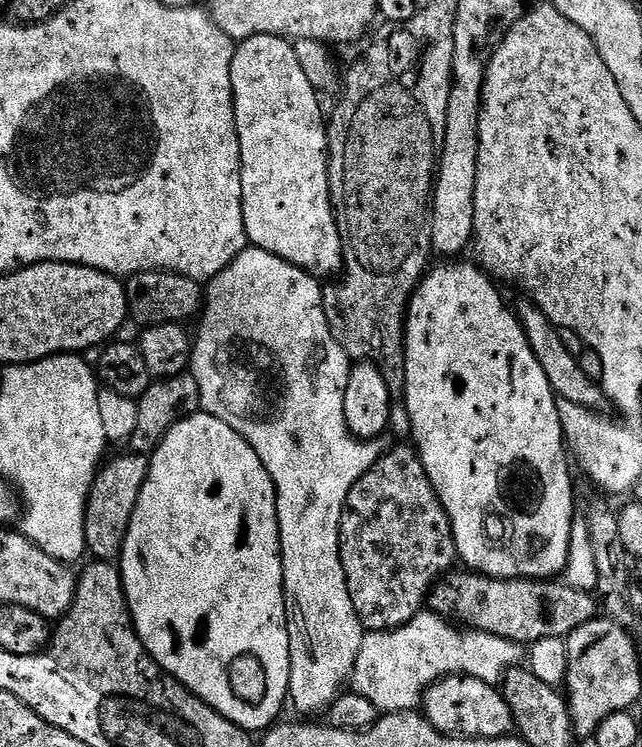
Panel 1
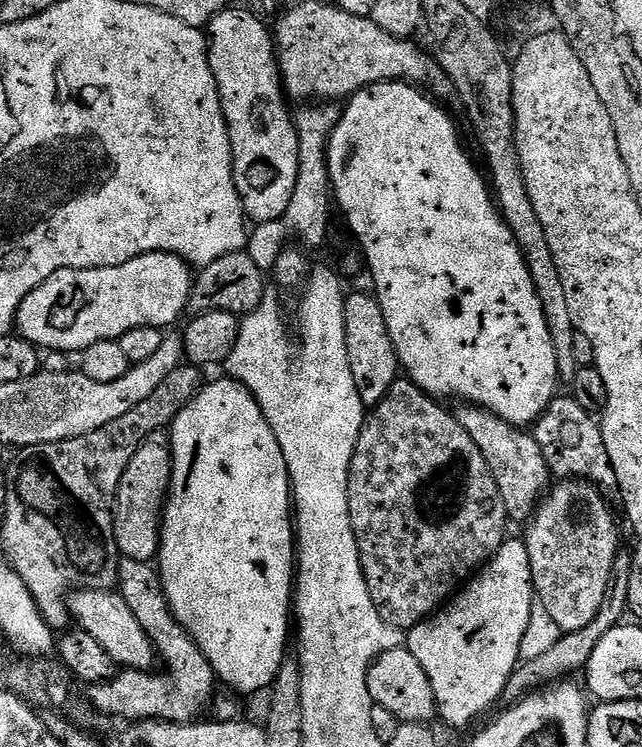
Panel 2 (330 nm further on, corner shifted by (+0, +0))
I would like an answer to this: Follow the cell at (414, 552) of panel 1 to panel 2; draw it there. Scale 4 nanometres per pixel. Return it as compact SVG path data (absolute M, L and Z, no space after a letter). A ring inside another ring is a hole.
M397 378L390 386L386 398L378 402L364 417L364 425L358 434L358 442L354 450L354 458L350 462L348 475L348 501L350 502L350 522L354 530L354 538L360 555L362 574L366 578L366 586L370 590L370 598L382 614L382 618L390 626L407 630L418 626L433 615L475 573L491 560L492 555L504 544L506 533L510 527L508 511L502 502L502 494L498 490L498 482L494 482L494 474L490 474L490 466L486 466L486 458L482 458L482 450L474 446L474 438L457 422L451 411L443 408L443 403L423 392L418 385L407 378Z

